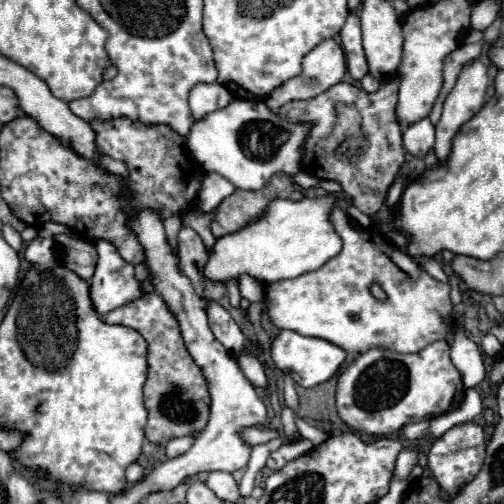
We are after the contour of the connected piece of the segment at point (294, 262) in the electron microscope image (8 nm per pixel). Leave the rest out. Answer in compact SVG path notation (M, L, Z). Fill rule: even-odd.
M329 196L303 198L299 202L281 198L271 200L257 220L245 224L239 232L215 238L215 244L207 250L209 258L203 266L203 274L207 280L215 280L217 284L227 284L229 280L239 282L239 278L247 274L263 286L269 286L273 282L297 278L305 272L321 268L341 250L341 238L329 222L333 204L335 200Z

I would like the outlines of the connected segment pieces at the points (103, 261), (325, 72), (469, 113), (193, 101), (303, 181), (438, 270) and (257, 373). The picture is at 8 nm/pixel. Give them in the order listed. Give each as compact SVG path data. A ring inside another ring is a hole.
M99 240L95 244L97 248L97 266L95 274L89 280L89 296L93 302L93 308L99 316L105 316L107 312L139 298L141 286L135 280L133 264L127 264L117 252L117 248L107 242Z
M329 38L329 40L323 40L319 46L315 46L305 58L303 58L303 72L291 80L287 80L285 84L281 84L279 88L275 88L267 98L265 98L265 104L267 108L271 108L273 112L279 110L279 106L291 102L291 100L309 100L309 98L315 98L319 96L321 92L325 92L327 88L331 88L333 84L341 82L343 76L345 76L347 68L345 68L345 56L343 56L343 50L341 46Z
M473 60L461 70L455 88L445 98L441 120L435 126L435 154L441 162L451 152L451 140L461 124L473 118L485 104L487 86L487 66L479 64L479 60Z
M213 82L213 84L197 84L189 92L189 106L191 106L191 112L193 112L195 118L203 118L213 110L225 108L231 100L233 100L233 96L229 94L229 90L223 88L217 82Z
M297 172L297 174L293 174L291 180L293 180L293 184L301 186L303 190L309 190L311 186L319 186L319 180L313 178L313 176L309 176L309 174L305 174L305 172Z
M419 258L419 264L435 278L435 280L441 280L441 282L449 282L449 278L447 278L447 274L443 272L443 268L441 268L441 264L439 264L439 260L431 260L431 258Z
M241 354L241 358L239 358L237 362L239 362L243 374L247 376L247 380L249 380L253 386L257 386L257 388L267 388L267 376L265 376L265 370L263 370L263 366L261 366L261 362L259 362L257 358Z

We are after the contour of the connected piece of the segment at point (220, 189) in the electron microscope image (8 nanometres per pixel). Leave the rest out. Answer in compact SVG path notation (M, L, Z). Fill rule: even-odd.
M207 172L201 178L201 190L197 194L197 208L203 214L209 214L213 208L219 206L219 202L225 196L231 196L231 192L235 192L235 186L227 178L215 172Z

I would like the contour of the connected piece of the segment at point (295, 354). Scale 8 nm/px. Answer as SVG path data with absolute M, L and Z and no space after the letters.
M281 330L281 334L273 340L271 346L271 356L277 368L281 368L283 372L291 372L293 380L303 386L303 388L313 388L317 384L323 384L327 380L331 380L337 370L341 368L341 364L347 358L347 352L327 340L321 338L309 338L303 334L297 334L293 330Z

